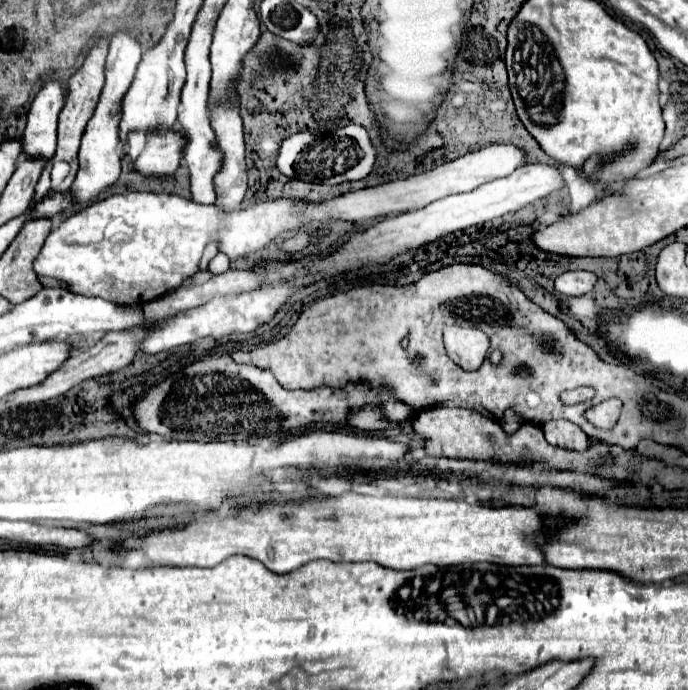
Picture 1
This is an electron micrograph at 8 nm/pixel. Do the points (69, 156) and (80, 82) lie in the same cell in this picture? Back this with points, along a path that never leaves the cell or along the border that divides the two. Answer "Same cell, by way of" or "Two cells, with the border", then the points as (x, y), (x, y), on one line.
Same cell, by way of (73, 117)

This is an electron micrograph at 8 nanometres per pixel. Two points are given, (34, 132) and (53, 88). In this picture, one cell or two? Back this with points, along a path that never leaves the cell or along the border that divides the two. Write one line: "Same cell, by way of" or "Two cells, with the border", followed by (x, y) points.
Same cell, by way of (39, 129), (43, 108)

